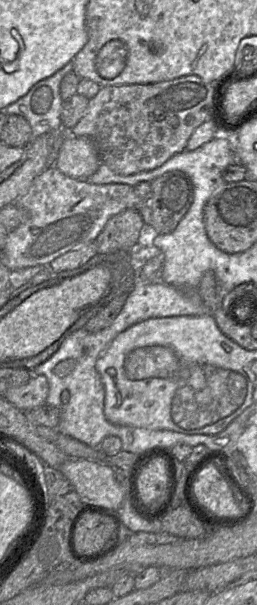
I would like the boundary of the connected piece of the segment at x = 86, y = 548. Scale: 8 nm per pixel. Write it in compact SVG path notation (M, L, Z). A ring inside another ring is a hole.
M85 512L73 523L68 548L75 557L88 558L106 549L111 543L112 521L96 512Z

